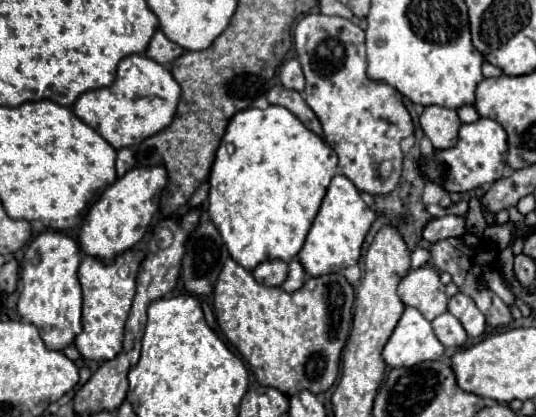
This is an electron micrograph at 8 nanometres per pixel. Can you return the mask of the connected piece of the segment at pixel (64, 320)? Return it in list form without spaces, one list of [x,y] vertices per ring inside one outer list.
[[[42,232],[24,254],[22,264],[22,290],[18,296],[18,314],[24,322],[30,322],[38,328],[42,342],[48,350],[64,350],[74,344],[74,338],[80,334],[80,310],[82,310],[82,288],[78,282],[80,252],[78,244],[58,232]]]

